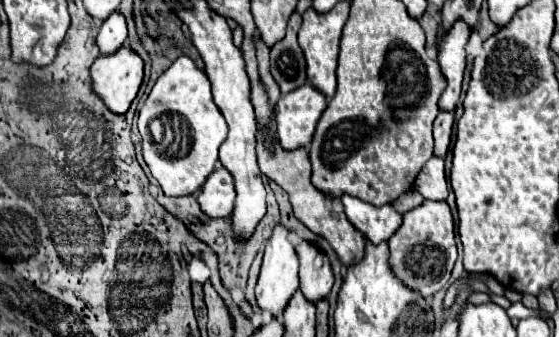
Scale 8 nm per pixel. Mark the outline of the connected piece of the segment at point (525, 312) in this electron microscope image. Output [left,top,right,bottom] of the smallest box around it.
[506,302,540,320]

